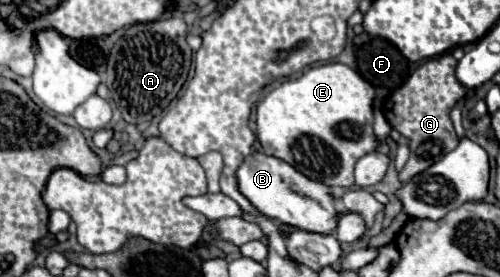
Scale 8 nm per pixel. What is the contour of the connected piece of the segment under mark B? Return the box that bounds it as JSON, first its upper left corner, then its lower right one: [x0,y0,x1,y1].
[236,153,340,235]

